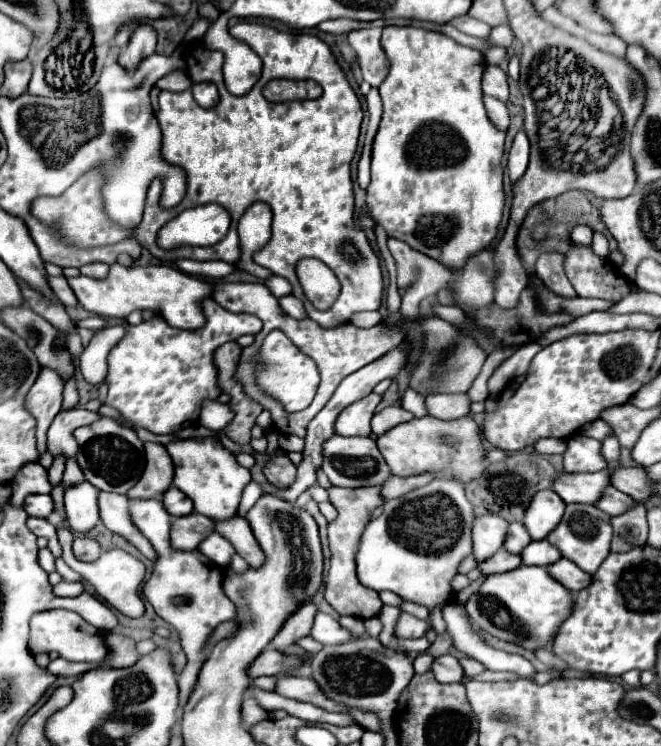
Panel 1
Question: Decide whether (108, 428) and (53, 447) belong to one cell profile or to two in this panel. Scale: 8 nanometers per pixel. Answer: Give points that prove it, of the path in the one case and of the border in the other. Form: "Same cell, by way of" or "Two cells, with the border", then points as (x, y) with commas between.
Two cells, with the border (76, 456), (79, 451), (79, 445), (74, 437), (74, 431), (78, 427), (91, 425), (101, 417)

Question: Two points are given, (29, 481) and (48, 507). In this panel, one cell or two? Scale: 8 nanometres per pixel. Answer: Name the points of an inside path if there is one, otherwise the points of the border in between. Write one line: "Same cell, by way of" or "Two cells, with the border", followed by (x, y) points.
Two cells, with the border (23, 508), (24, 501), (30, 495), (51, 494)

